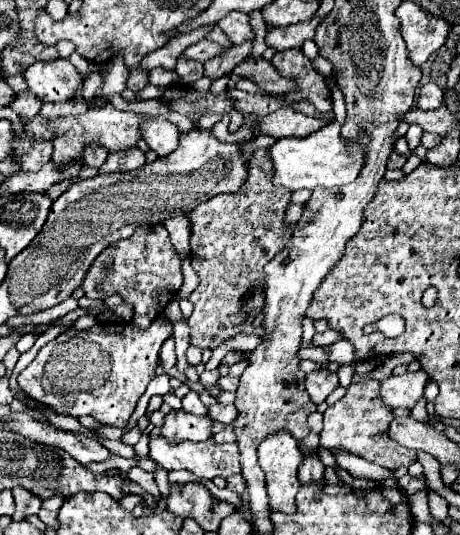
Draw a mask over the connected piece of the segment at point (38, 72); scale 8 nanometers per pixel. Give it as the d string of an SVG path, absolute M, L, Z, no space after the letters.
M64 58L48 64L32 64L32 68L24 70L22 76L26 78L30 90L44 102L72 100L84 84L78 70Z

